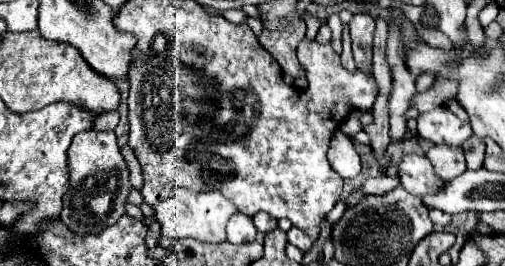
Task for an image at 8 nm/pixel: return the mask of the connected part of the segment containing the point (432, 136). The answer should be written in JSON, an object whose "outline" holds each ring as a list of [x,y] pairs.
{"outline":[[[444,106],[420,114],[416,122],[418,122],[418,136],[434,144],[462,146],[468,134],[472,134],[470,122],[460,120],[454,112],[450,112]]]}

